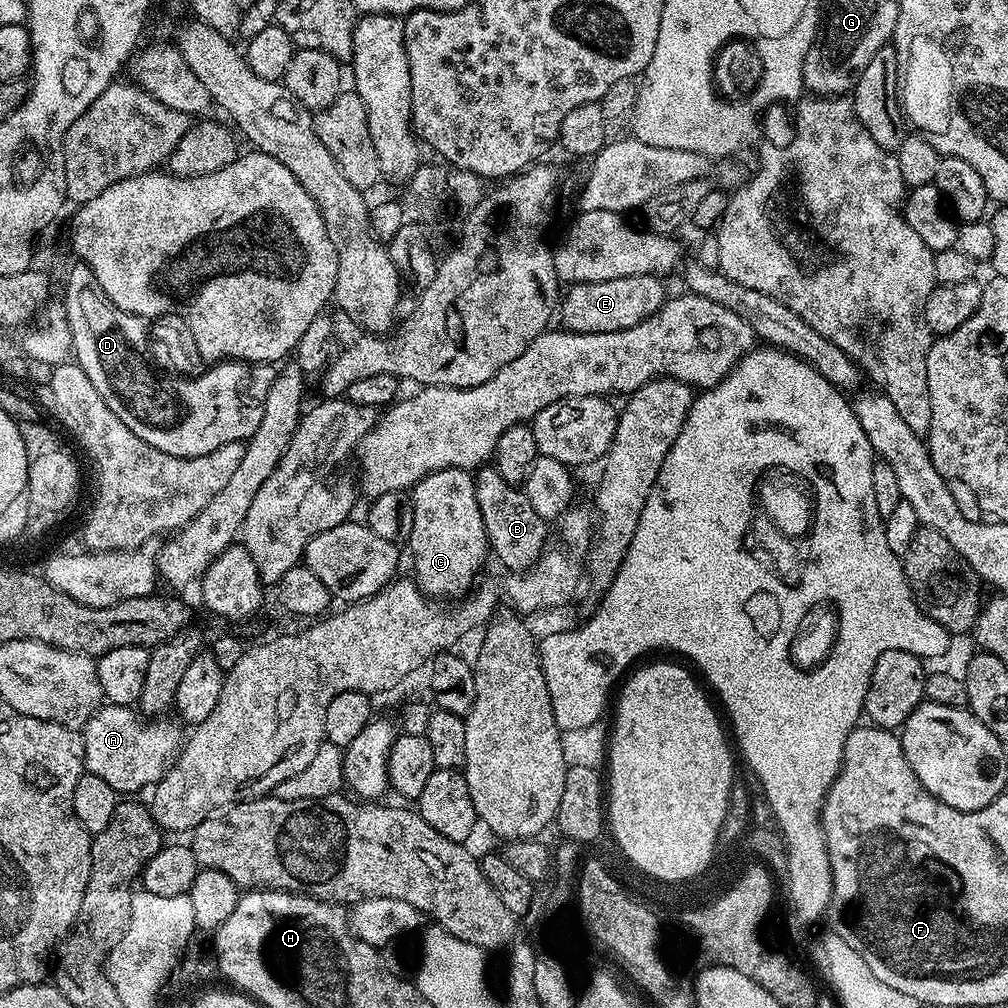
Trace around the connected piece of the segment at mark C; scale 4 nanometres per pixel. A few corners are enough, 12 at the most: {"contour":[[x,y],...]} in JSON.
{"contour":[[473,473],[410,489],[416,585],[452,602],[490,560]]}

